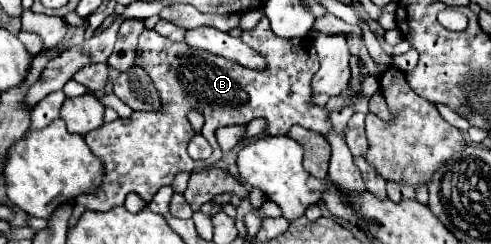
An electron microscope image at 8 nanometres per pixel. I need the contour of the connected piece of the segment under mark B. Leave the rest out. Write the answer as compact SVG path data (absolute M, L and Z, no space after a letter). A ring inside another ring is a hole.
M266 16L252 30L242 32L242 40L260 52L268 68L258 72L232 64L226 58L200 52L188 44L168 42L154 30L144 30L140 34L136 64L148 72L162 96L162 112L134 112L130 118L114 120L86 136L90 150L104 160L106 176L104 184L94 194L78 196L68 228L74 228L86 210L108 212L114 206L122 206L130 192L138 194L144 202L150 202L162 186L170 186L178 172L196 172L212 166L220 160L220 148L214 138L220 126L246 126L254 118L266 120L266 134L286 136L294 124L304 126L316 134L326 136L332 130L330 110L316 106L312 102L312 76L318 72L320 62L316 48L312 44L300 44L276 36L270 28ZM196 108L206 116L202 136L212 146L212 156L208 160L192 160L188 156L188 142L194 138L194 130L186 114Z

